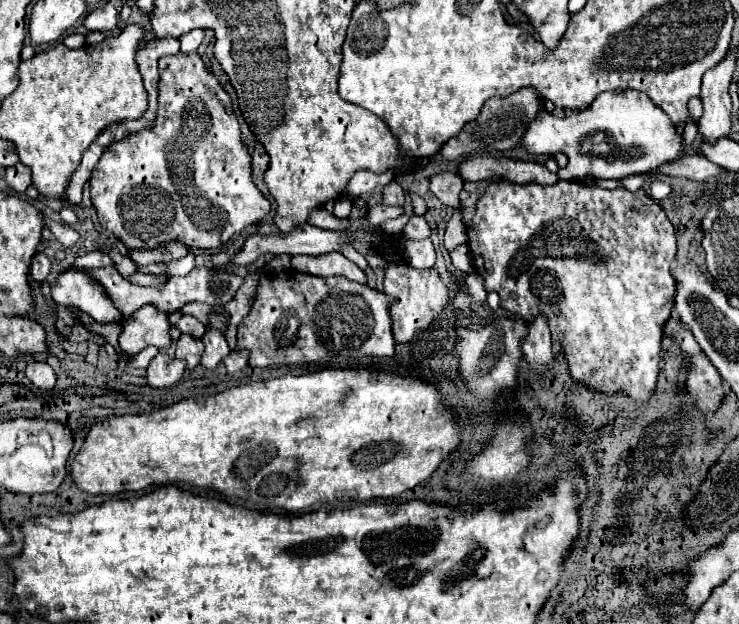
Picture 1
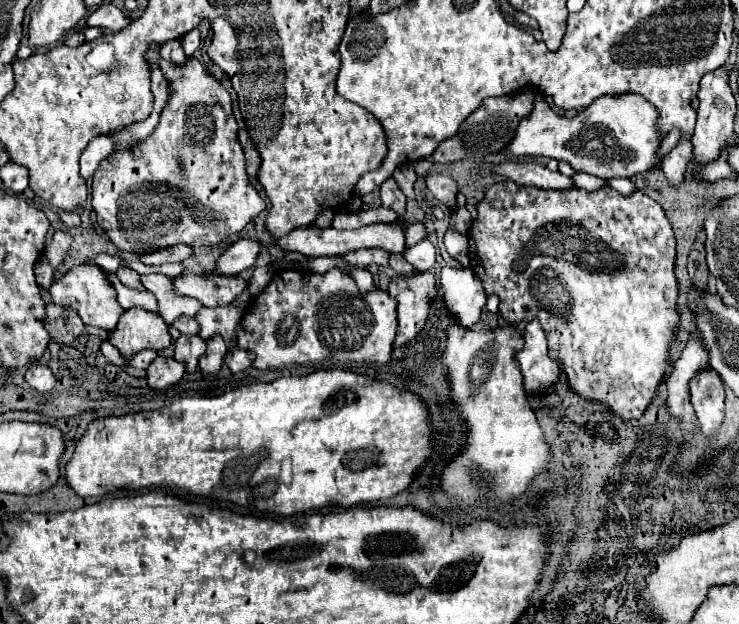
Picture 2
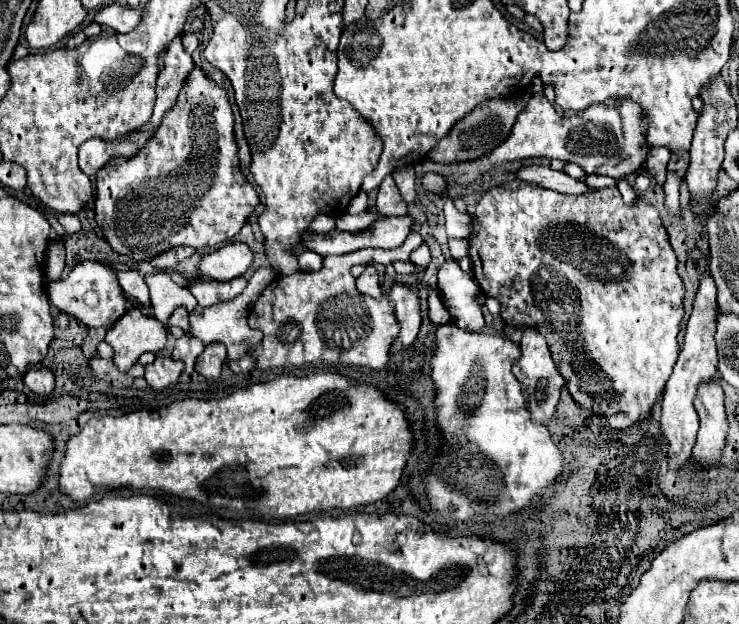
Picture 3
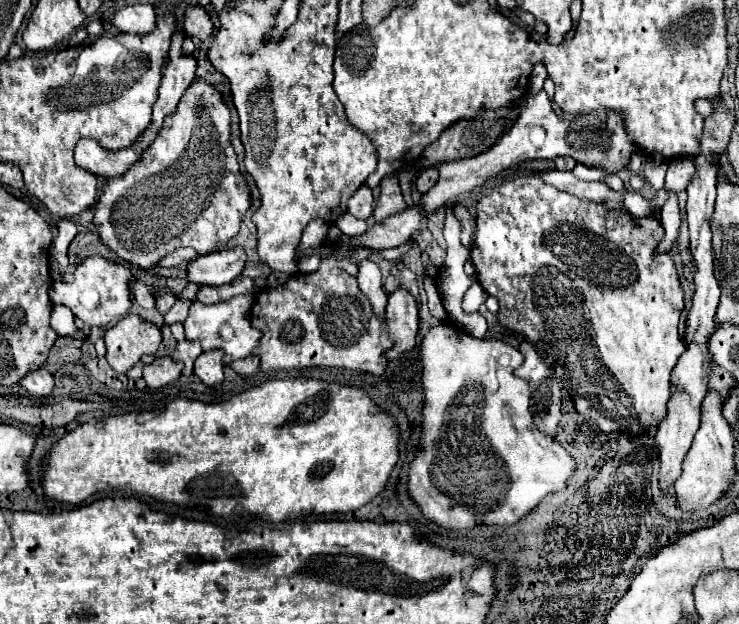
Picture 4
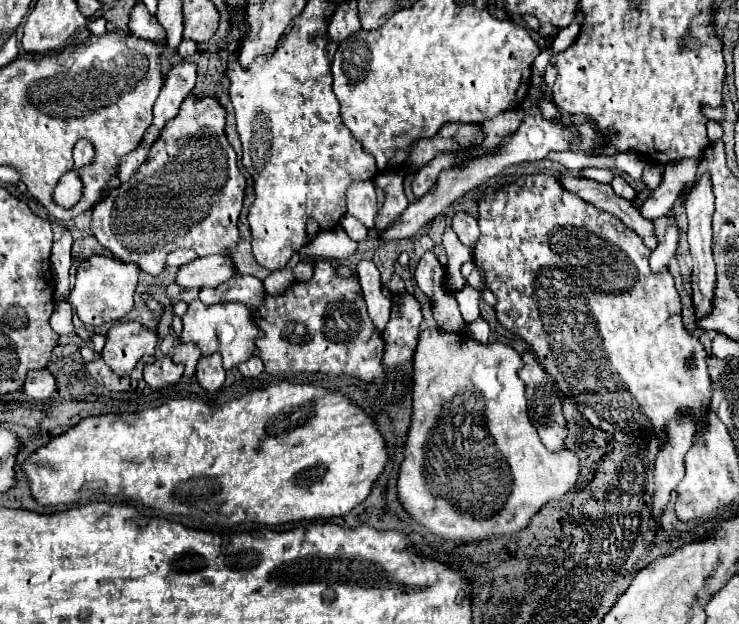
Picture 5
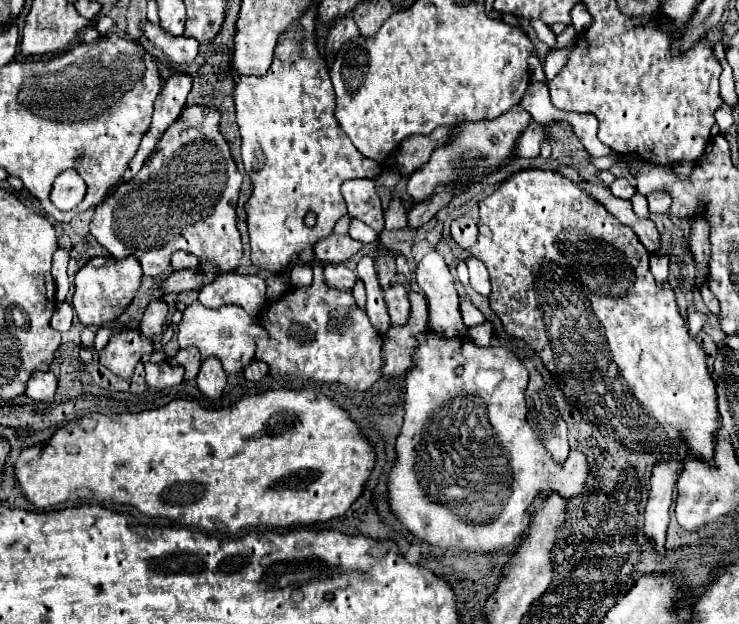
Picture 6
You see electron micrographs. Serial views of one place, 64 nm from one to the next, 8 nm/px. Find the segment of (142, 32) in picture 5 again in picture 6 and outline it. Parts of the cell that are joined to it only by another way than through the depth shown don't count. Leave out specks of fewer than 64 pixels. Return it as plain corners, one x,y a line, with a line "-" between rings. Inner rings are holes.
144,22
144,36
176,64
192,64
198,56
198,42
186,36
172,36
160,26

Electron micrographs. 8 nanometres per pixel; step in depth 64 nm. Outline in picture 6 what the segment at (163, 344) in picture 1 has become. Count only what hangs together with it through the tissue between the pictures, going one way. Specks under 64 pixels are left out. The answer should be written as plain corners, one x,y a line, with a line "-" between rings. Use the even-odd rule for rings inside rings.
126,330
126,332
118,332
110,338
108,346
104,350
100,350
100,364
106,366
112,374
120,376
120,378
132,378
134,374
134,366
142,360
142,356
148,356
154,352
154,346
150,340
146,340
138,330

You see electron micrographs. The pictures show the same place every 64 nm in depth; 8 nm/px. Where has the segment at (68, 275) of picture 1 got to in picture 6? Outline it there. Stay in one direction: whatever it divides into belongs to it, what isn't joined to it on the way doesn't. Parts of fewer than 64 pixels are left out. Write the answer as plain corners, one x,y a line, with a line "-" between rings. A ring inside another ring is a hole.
128,256
124,260
116,260
116,258
92,258
88,264
84,264
76,278
74,278
74,298
72,298
72,306
78,314
78,320
84,326
106,326
108,322
114,322
124,310
126,306
132,302
136,290
140,288
142,282
142,268
140,262
134,256

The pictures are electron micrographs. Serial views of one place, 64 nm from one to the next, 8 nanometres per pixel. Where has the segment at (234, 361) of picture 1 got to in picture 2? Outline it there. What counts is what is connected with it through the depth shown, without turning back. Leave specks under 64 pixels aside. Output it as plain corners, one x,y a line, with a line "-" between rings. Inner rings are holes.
234,348
226,354
226,366
232,370
232,372
242,372
242,370
248,370
252,366
252,354
246,352
246,350
240,350
240,348

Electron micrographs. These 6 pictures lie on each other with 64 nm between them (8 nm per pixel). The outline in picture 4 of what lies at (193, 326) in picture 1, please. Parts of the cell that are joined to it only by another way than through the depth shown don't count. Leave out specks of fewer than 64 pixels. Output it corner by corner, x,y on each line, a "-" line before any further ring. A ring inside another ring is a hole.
178,300
164,316
166,324
174,324
174,322
184,322
184,318
188,316
188,308
190,308
190,300

